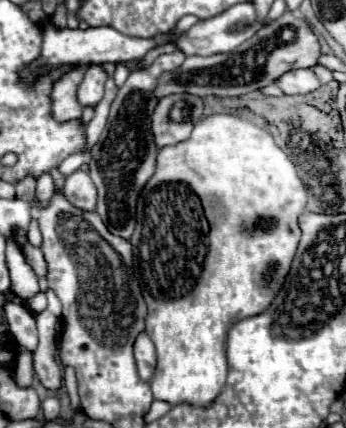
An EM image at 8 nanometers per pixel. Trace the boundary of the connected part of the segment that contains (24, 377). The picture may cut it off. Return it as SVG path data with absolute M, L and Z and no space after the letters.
M17 347L17 383L31 385L33 379L33 357L25 347Z

